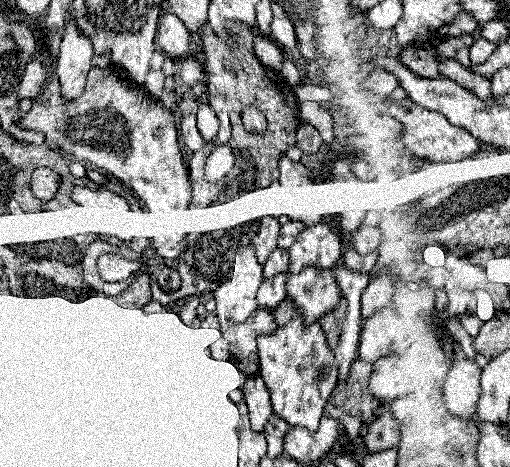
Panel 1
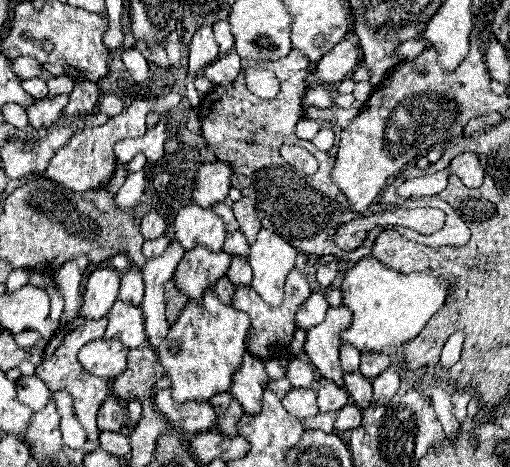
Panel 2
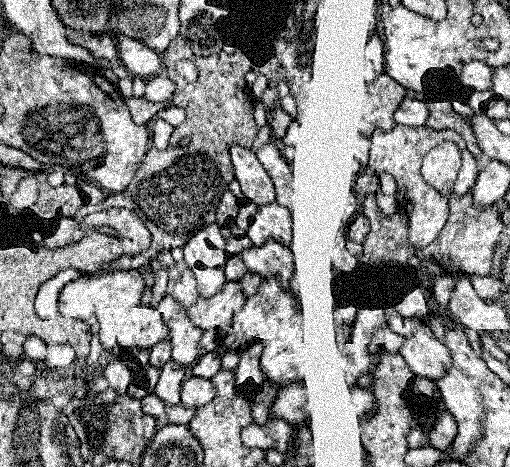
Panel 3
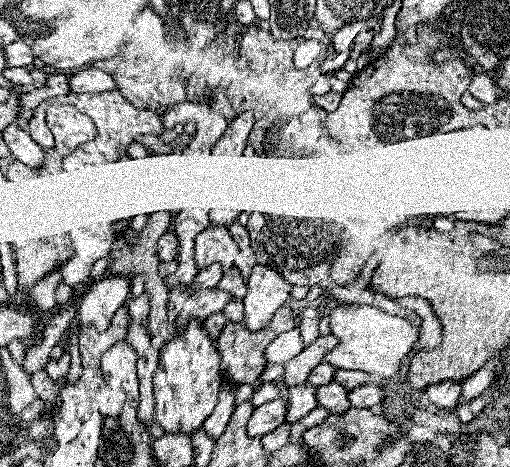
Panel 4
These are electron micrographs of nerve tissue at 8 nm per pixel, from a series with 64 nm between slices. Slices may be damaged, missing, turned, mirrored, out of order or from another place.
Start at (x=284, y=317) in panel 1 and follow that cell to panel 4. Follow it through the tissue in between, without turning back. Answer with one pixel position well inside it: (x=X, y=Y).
(x=215, y=323)

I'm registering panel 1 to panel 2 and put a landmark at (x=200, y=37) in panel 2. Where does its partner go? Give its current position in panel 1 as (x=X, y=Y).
(x=288, y=22)

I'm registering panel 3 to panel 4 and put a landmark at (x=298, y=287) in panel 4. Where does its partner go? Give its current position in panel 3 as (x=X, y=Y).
(x=174, y=247)

